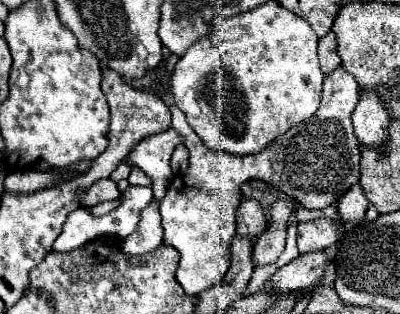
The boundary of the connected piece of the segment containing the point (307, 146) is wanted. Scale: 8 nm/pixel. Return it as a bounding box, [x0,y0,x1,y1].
[161,67,361,295]

